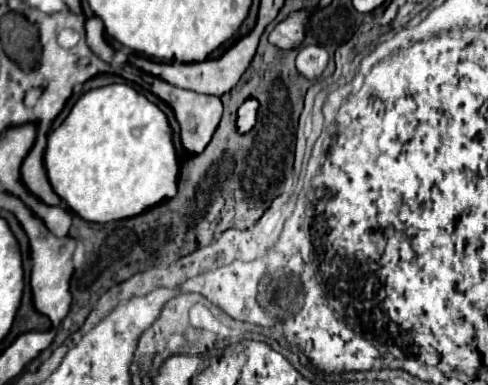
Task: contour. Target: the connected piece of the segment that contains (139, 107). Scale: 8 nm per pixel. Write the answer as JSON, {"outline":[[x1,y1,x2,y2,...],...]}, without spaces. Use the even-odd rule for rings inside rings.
{"outline":[[110,84,90,90,78,98,68,118,48,136,44,166,50,186,54,186,54,192,72,212,88,222,112,222,136,216,176,194,178,158,170,134,166,114,132,86]]}

